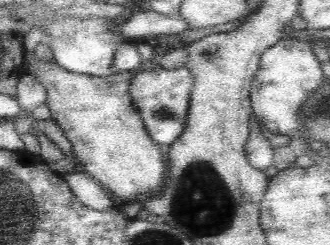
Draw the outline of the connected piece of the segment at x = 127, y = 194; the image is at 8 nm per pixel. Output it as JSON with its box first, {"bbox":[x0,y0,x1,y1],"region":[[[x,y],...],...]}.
{"bbox":[28,56,168,202],"region":[[[36,56],[30,66],[28,74],[38,78],[46,88],[46,106],[52,112],[52,120],[56,120],[68,142],[72,142],[74,160],[84,166],[84,172],[90,178],[124,202],[134,200],[140,194],[156,194],[162,188],[168,172],[166,156],[164,148],[148,136],[140,112],[132,104],[130,84],[134,72],[110,76],[74,74],[56,60],[42,60]]]}

